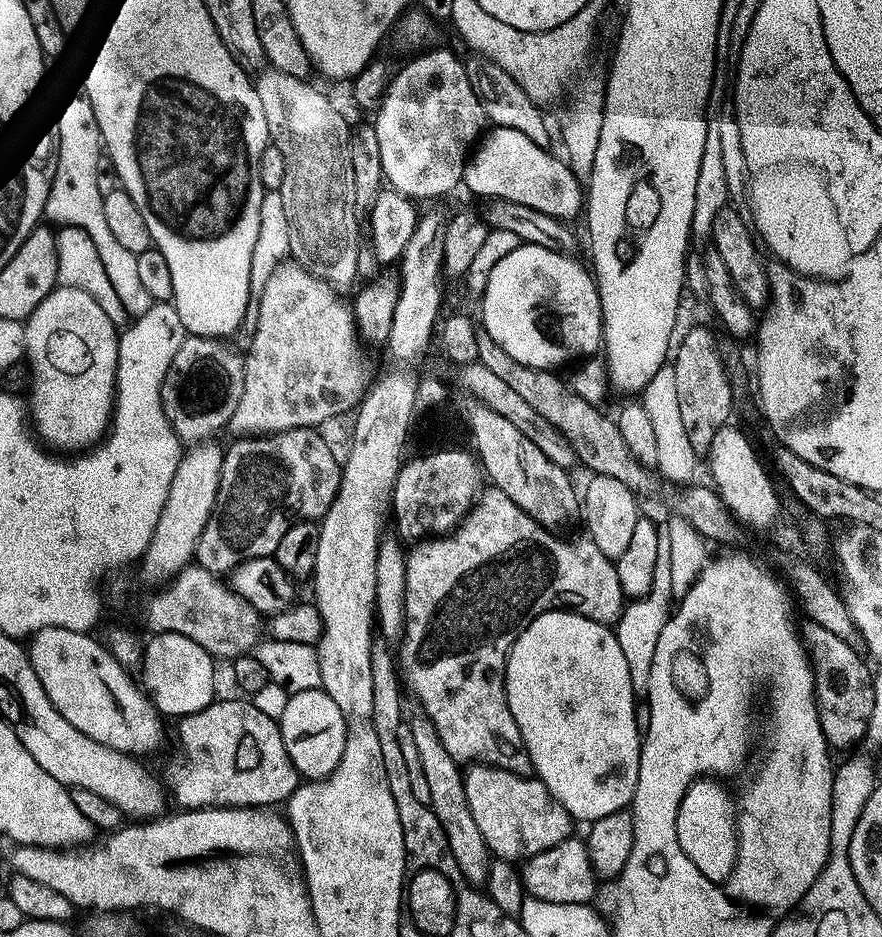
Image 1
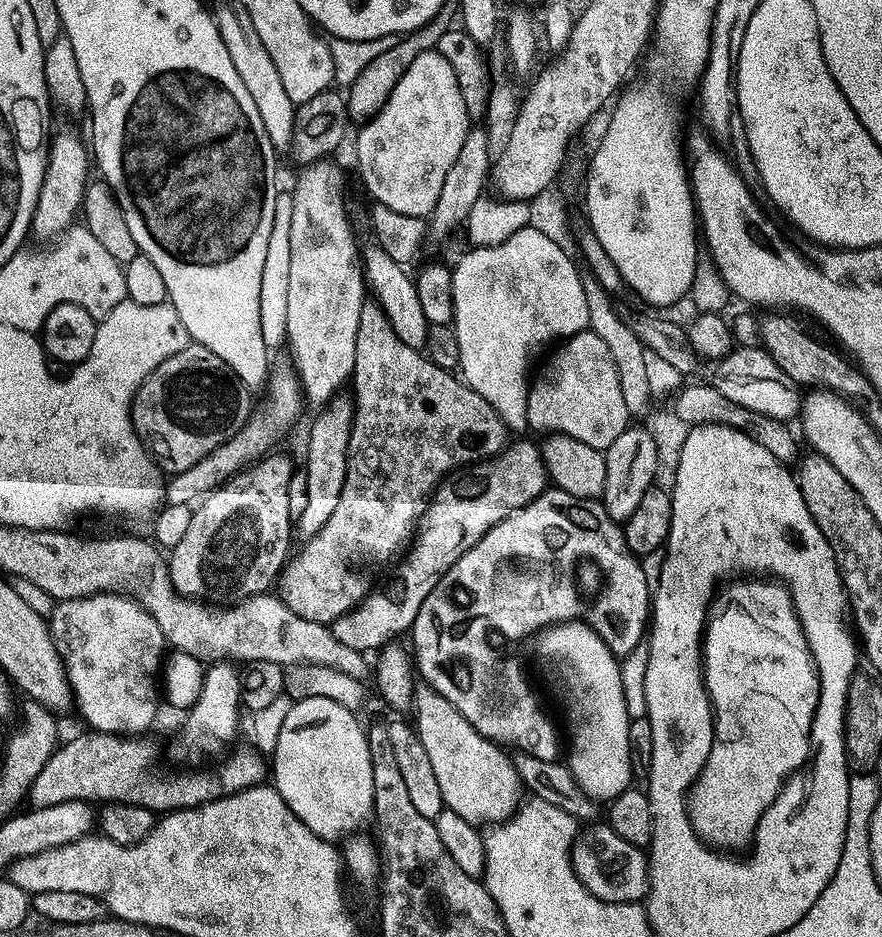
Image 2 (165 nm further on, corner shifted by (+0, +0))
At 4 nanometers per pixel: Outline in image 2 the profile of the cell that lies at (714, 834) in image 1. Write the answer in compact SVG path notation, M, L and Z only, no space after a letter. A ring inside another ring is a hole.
M736 578L731 582L725 583L715 593L710 608L715 615L707 621L702 637L702 667L704 669L704 686L708 689L709 700L712 701L714 731L712 733L710 754L702 766L699 778L693 782L692 789L686 797L688 801L688 817L692 823L692 829L698 834L698 838L704 841L709 848L740 850L736 848L747 849L751 845L756 834L758 822L779 801L776 799L779 798L780 791L783 790L784 783L788 780L788 775L791 772L798 771L800 767L803 769L809 763L812 746L810 742L812 719L820 701L820 679L816 676L816 663L812 660L808 643L804 637L804 631L800 625L800 619L796 616L792 593L788 591L785 585L772 578Z

